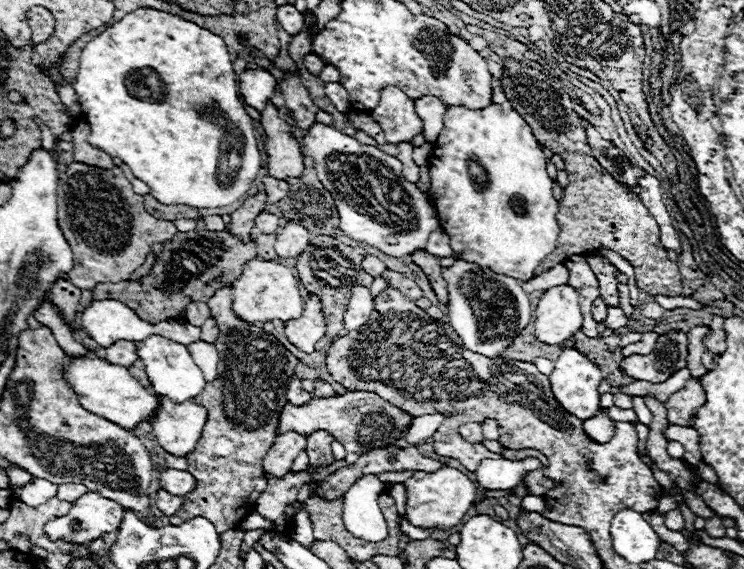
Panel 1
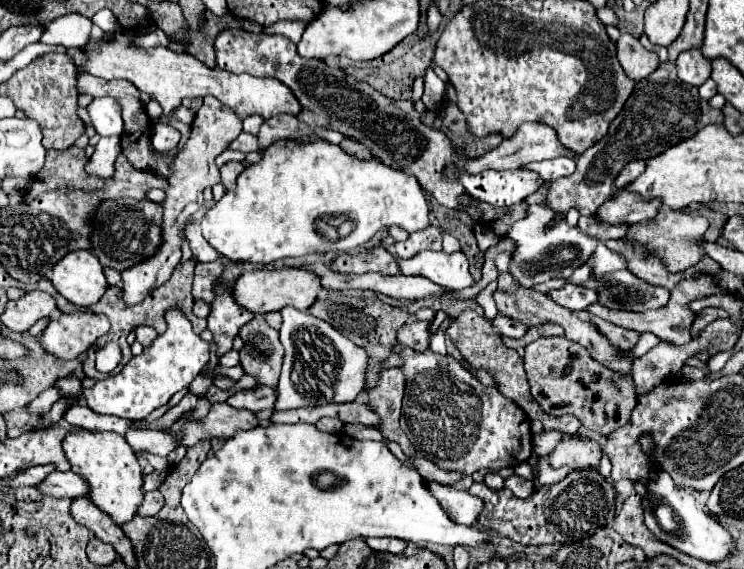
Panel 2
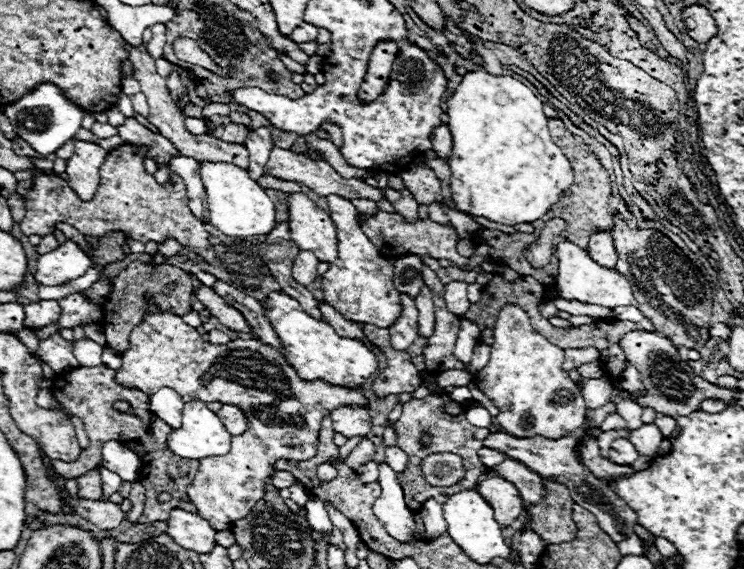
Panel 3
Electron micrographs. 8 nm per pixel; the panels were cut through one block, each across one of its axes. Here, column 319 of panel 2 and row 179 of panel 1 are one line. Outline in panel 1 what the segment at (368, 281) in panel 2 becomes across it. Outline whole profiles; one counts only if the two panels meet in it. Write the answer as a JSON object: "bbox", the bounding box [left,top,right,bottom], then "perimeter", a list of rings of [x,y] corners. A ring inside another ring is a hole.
{"bbox":[262,176,288,204],"perimeter":[[[264,176],[262,178],[262,184],[264,184],[264,192],[266,192],[266,202],[268,204],[274,204],[278,200],[282,200],[286,194],[288,194],[288,182],[282,182],[282,180],[276,180],[272,176]]]}

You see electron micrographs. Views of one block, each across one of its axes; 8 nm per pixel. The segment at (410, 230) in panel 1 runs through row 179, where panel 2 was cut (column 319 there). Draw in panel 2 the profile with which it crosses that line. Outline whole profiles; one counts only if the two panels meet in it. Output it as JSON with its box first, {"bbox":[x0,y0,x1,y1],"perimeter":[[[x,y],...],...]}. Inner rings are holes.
{"bbox":[276,306,368,410],"perimeter":[[[292,306],[282,308],[280,312],[284,318],[280,342],[286,354],[278,382],[276,410],[320,406],[328,402],[352,402],[364,390],[368,364],[364,348],[342,336],[330,322],[310,316],[308,312],[300,312]]]}

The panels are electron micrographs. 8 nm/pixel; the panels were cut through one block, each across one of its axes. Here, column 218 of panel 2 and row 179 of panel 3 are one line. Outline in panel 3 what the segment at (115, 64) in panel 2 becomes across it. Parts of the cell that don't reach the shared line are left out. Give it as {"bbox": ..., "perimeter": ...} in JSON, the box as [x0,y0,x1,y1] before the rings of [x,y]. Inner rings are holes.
{"bbox":[66,140,108,200],"perimeter":[[[74,140],[74,154],[68,160],[66,176],[80,200],[92,200],[94,192],[98,190],[100,166],[104,164],[106,156],[108,152],[98,144]]]}

